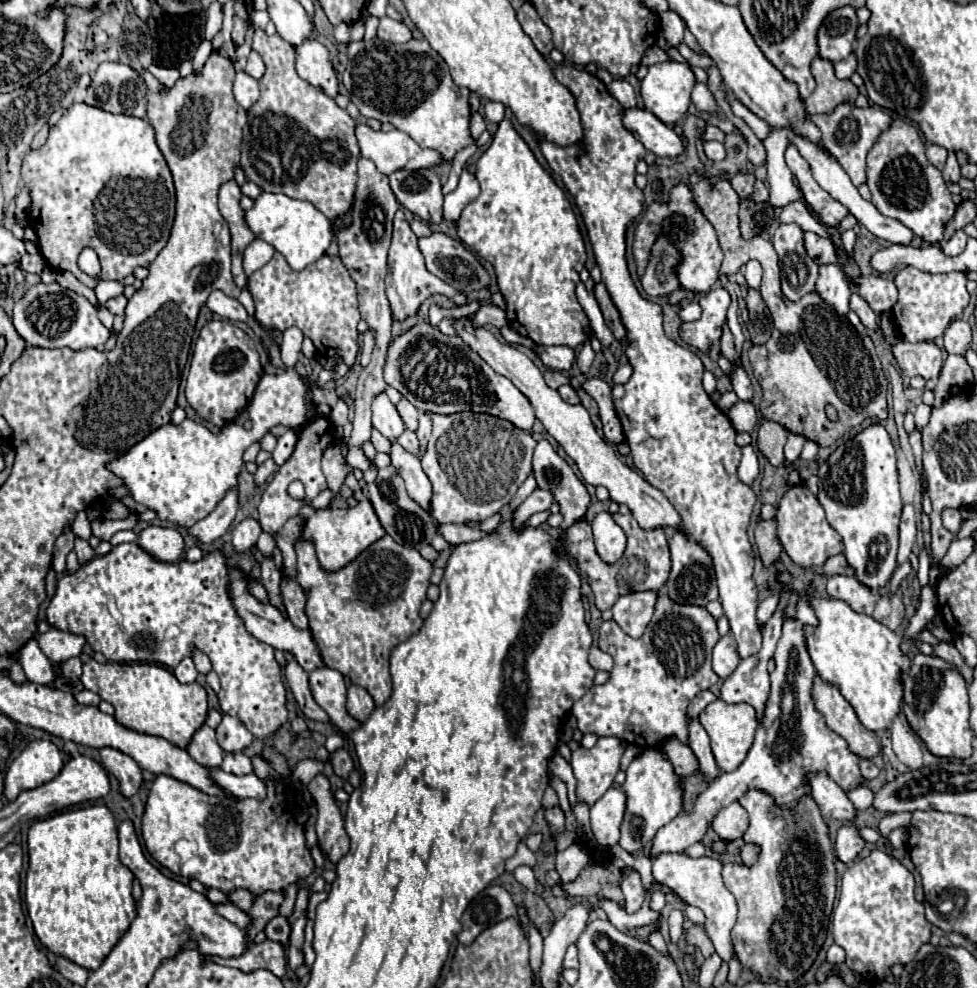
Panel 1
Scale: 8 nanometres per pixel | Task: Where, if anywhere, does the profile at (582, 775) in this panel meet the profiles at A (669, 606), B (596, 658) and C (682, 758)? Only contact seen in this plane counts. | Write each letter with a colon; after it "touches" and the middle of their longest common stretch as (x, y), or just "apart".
A: touches (615, 738)
B: apart
C: apart

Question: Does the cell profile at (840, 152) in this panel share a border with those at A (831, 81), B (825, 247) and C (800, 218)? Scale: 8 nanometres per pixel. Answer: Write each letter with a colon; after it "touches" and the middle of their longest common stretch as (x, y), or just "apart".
A: touches (833, 109)
B: apart
C: apart

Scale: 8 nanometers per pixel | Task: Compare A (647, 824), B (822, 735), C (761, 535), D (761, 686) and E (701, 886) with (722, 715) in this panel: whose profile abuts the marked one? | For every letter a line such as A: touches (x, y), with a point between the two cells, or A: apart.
A: apart
B: touches (747, 752)
C: apart
D: touches (741, 702)
E: apart

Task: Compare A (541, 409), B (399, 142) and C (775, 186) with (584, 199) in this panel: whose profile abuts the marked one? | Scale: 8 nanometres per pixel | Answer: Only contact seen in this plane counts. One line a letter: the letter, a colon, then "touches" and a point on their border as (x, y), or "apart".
A: touches (663, 494)
B: apart
C: apart

